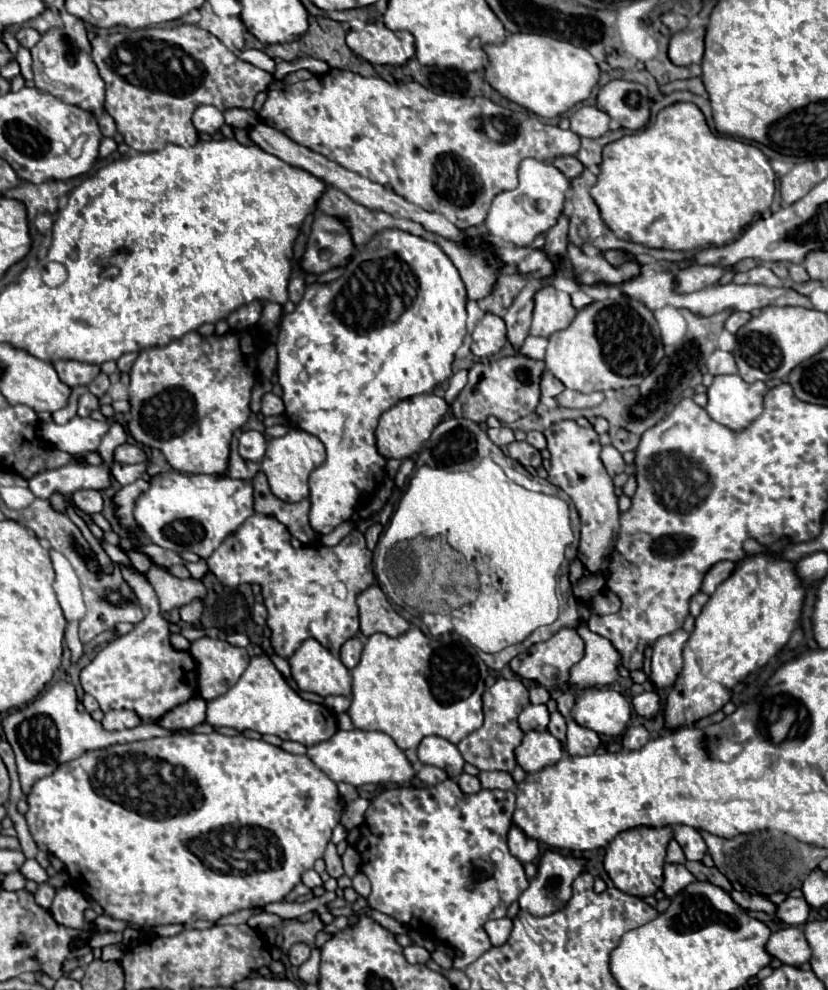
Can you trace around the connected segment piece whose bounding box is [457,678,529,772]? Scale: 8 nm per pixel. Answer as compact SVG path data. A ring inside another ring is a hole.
M499 678L491 688L485 690L482 700L483 710L489 710L487 712L489 716L485 716L483 726L479 730L471 732L469 736L465 736L457 744L457 748L463 754L465 762L477 766L479 770L507 770L507 772L513 772L513 768L517 766L515 748L523 740L523 730L517 724L517 716L519 716L521 708L525 708L529 704L527 688L523 686L523 682L519 678L513 678L513 680Z

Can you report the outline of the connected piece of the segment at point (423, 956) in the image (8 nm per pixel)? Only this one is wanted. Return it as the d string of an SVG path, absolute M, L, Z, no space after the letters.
M407 946L407 948L403 948L403 956L411 964L425 964L431 958L431 954L425 948L421 948L421 946Z

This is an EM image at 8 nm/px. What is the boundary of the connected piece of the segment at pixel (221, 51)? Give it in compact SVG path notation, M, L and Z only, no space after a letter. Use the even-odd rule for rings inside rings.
M199 26L177 28L143 28L131 32L111 34L107 38L97 36L93 42L93 60L101 78L107 84L107 112L113 116L117 130L127 146L139 152L159 150L165 144L195 146L199 133L192 123L193 112L201 104L211 104L219 110L227 108L251 108L259 92L265 92L273 82L273 76L249 62L237 58L223 42Z

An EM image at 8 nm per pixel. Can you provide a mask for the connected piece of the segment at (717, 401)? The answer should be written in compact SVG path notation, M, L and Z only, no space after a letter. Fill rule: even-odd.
M715 376L711 388L707 390L707 414L731 428L743 430L763 412L763 396L769 388L763 382L747 384L741 376Z

